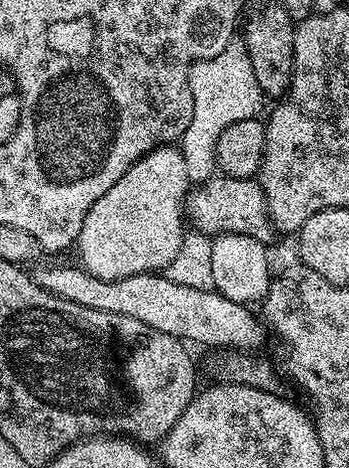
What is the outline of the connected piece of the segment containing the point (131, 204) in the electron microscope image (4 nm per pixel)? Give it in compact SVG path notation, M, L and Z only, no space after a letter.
M166 144L157 147L149 154L144 154L95 204L91 204L91 212L87 212L87 220L83 220L83 228L75 243L75 251L81 257L80 269L86 270L99 280L119 280L136 274L152 274L161 272L179 256L179 250L187 237L186 219L183 217L185 200L191 189L187 176L187 160L183 160L180 149L176 145Z

